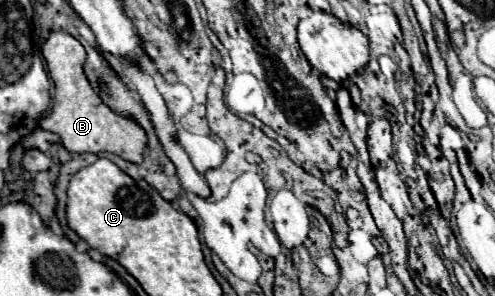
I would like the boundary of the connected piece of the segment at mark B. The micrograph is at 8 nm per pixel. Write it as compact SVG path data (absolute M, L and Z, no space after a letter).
M54 31L42 45L42 55L48 65L48 73L54 81L56 93L52 103L52 113L40 119L40 127L56 133L62 139L62 145L70 153L100 153L110 151L130 163L142 163L142 151L146 147L146 133L134 121L116 115L108 109L100 97L90 87L84 75L84 47L66 31Z

